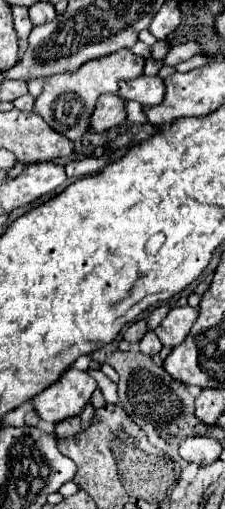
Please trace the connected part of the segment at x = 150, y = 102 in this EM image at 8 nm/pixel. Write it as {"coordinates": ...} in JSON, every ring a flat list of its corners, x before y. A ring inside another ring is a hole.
{"coordinates":[[140,76,138,80,120,82,118,94,124,100,136,100,142,106,154,106,164,98,164,80,160,76]]}

